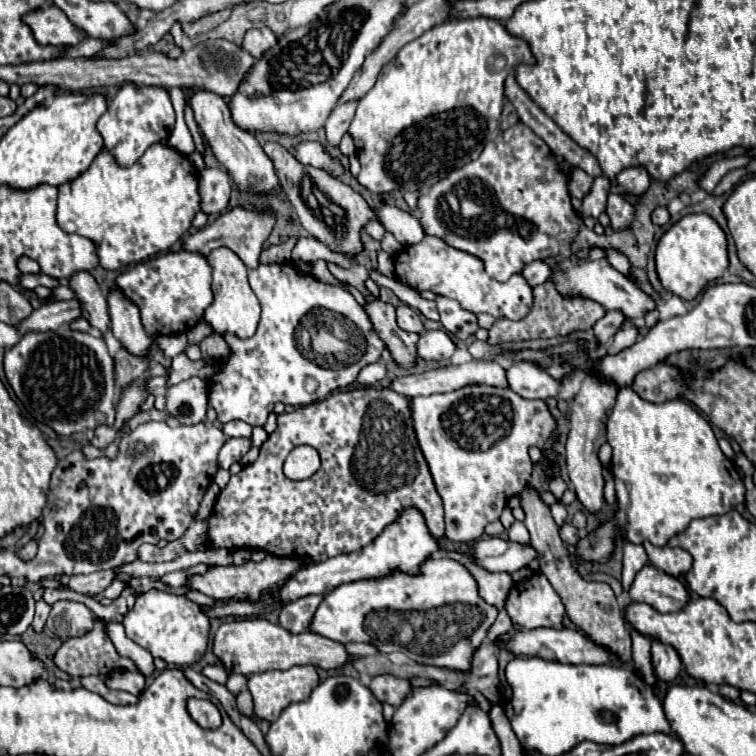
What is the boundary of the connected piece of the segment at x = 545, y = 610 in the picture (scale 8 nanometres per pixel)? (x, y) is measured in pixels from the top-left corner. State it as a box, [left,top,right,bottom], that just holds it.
[506,572,564,630]

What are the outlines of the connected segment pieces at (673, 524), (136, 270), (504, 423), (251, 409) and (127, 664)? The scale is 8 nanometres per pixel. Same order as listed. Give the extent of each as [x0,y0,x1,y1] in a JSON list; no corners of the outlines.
[[574,388,744,562],[114,250,212,338],[410,386,556,544],[208,262,386,426],[54,622,136,678]]

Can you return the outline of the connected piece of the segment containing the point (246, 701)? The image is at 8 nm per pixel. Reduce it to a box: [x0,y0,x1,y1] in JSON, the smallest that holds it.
[236,690,254,718]

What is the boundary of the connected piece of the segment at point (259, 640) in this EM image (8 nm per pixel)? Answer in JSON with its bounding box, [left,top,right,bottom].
[212,618,352,676]

